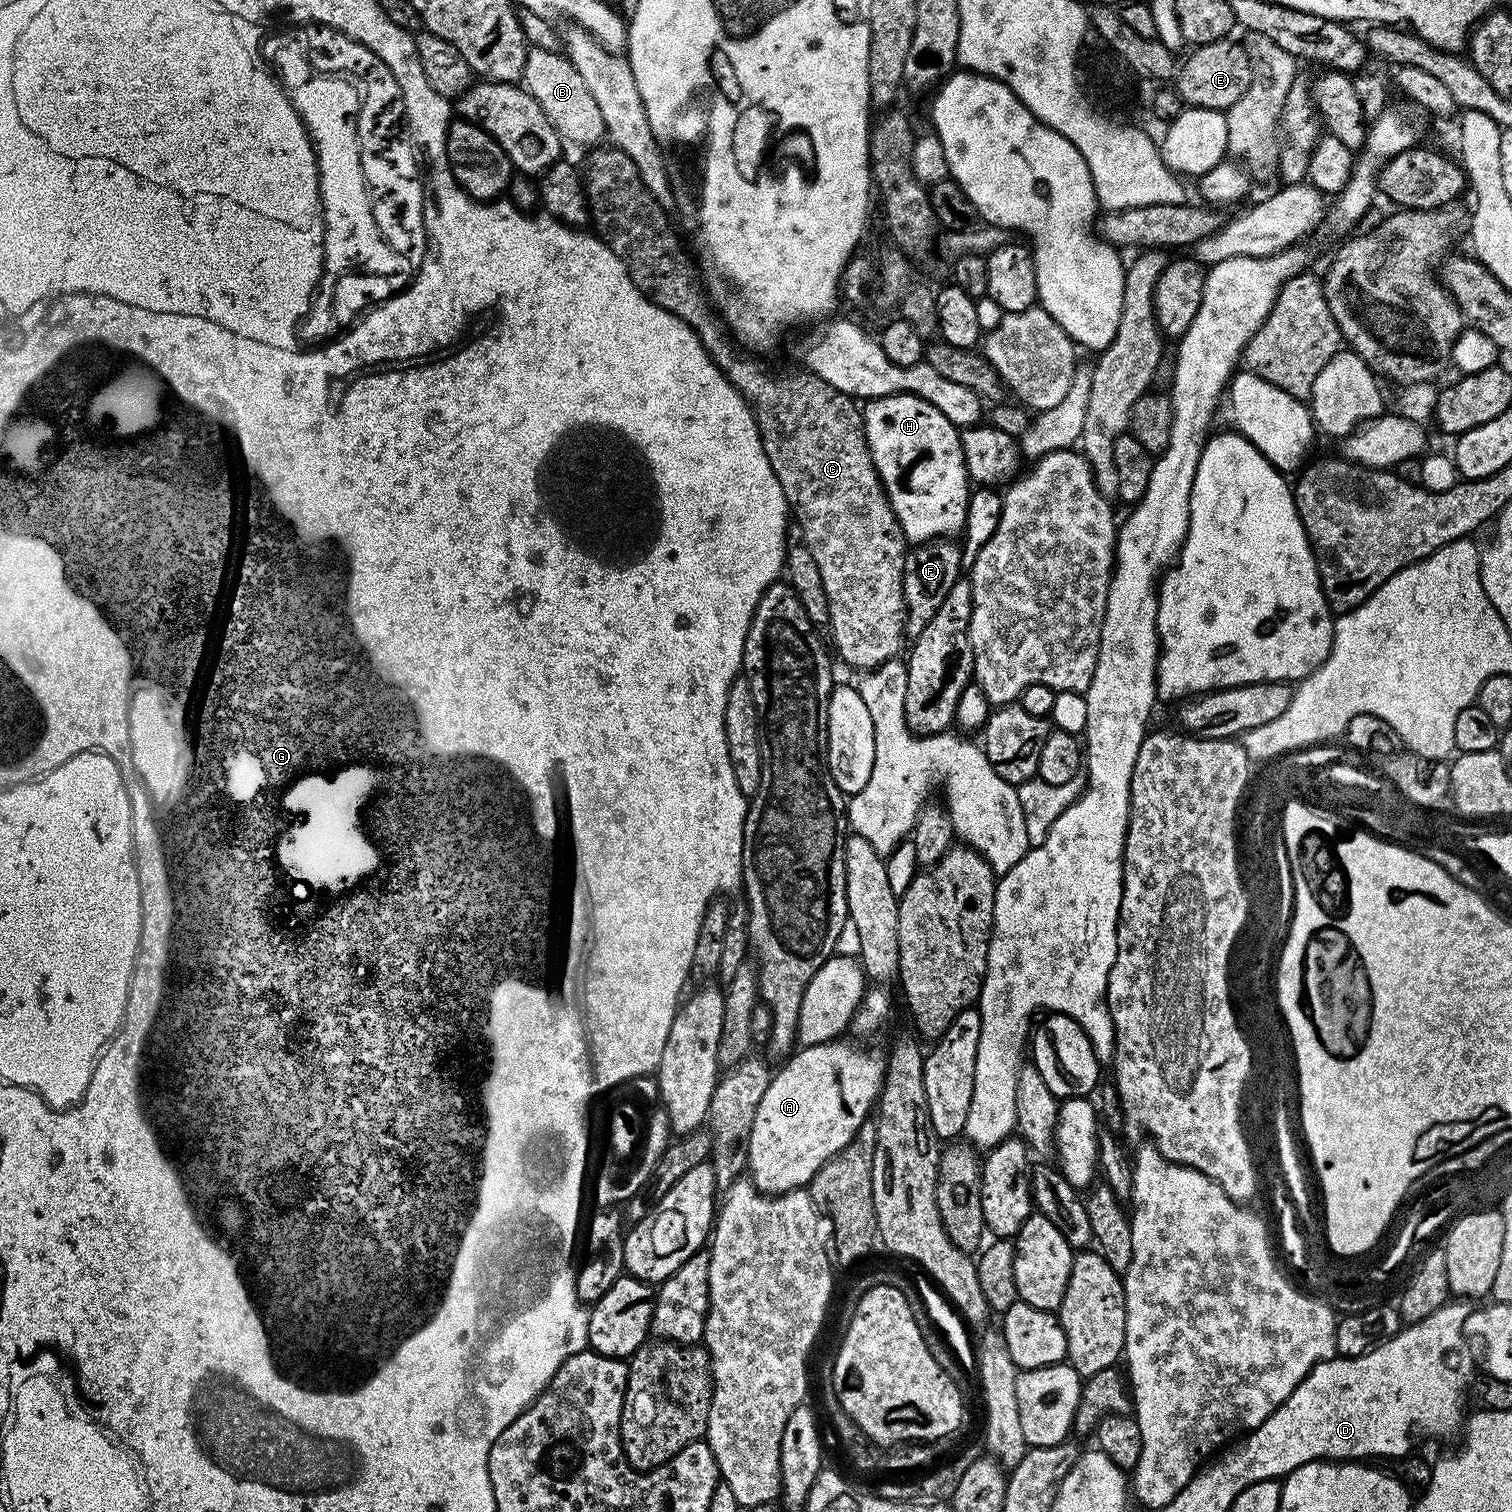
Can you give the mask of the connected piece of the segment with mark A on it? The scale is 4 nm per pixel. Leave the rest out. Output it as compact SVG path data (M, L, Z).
M837 1038L827 1044L801 1047L801 1052L793 1051L783 1061L784 1069L773 1075L766 1094L762 1094L762 1102L758 1102L758 1114L754 1114L754 1130L750 1130L747 1167L750 1179L759 1192L778 1196L782 1192L794 1192L808 1186L819 1168L847 1147L858 1134L859 1127L869 1119L884 1088L888 1061L883 1051L880 1053L876 1048L860 1049L858 1045L847 1044L846 1041Z

